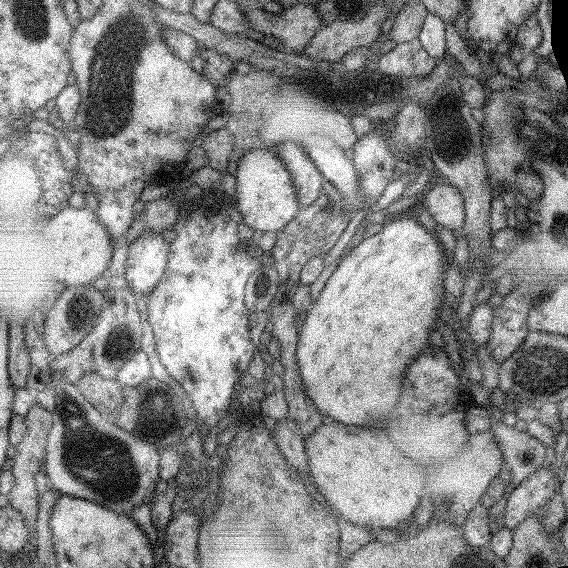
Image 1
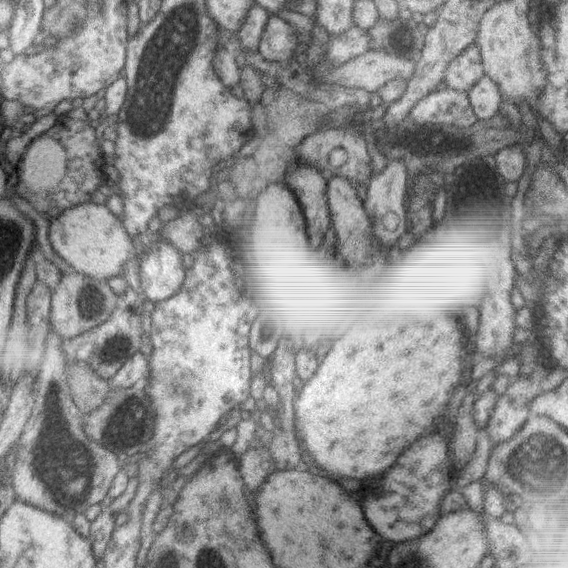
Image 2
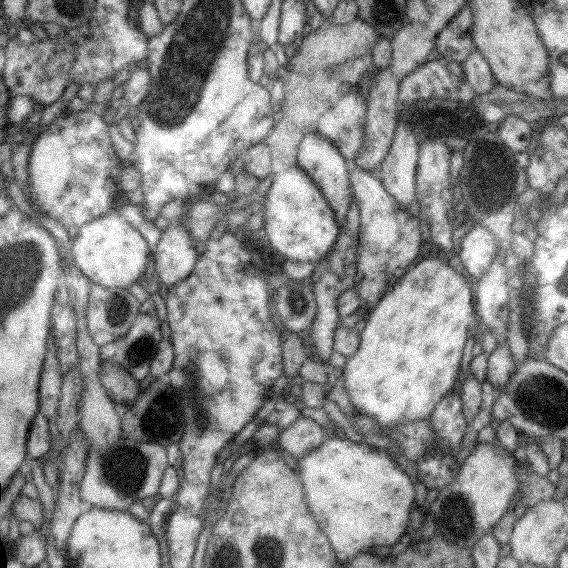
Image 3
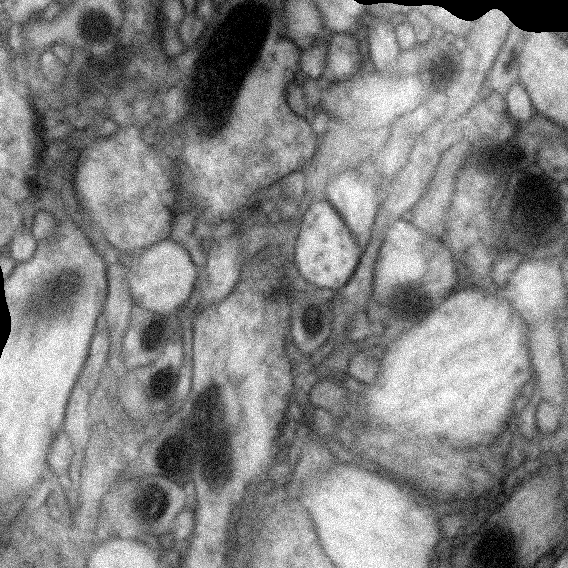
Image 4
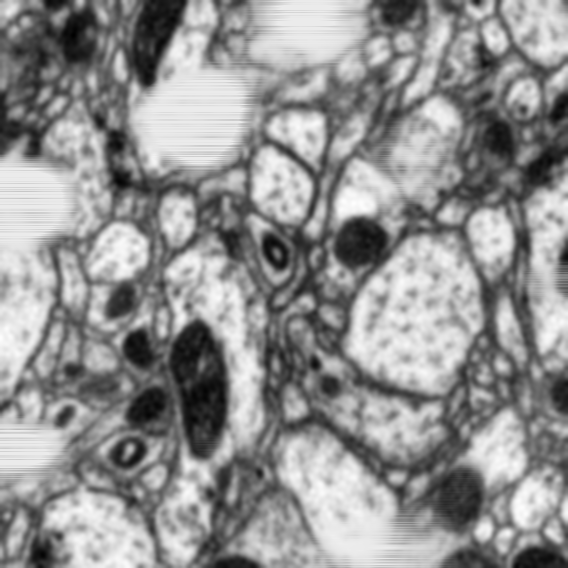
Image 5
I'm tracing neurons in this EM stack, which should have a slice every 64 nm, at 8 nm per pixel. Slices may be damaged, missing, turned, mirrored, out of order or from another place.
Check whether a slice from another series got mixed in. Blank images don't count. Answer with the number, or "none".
none

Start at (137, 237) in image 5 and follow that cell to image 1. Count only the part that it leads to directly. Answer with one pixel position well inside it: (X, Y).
(75, 246)

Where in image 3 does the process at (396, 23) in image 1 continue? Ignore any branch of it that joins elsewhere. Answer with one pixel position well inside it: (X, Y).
(452, 46)

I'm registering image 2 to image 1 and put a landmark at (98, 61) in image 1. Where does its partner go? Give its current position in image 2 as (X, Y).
(146, 63)

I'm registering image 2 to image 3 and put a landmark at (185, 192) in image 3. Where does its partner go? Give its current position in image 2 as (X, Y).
(174, 197)

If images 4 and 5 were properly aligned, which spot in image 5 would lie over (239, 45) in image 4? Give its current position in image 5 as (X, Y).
(166, 7)

